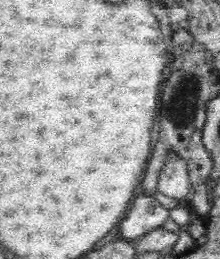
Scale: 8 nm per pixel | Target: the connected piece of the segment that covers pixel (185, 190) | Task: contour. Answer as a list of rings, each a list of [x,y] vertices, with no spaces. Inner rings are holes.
[[[167,145],[165,163],[159,171],[157,190],[175,199],[185,199],[190,196],[190,179],[187,162]]]

